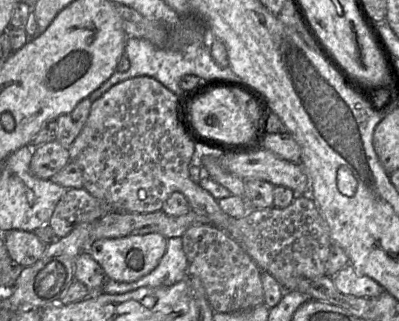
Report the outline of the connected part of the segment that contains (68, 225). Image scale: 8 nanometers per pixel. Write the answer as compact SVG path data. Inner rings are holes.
M85 188L67 189L57 203L48 224L58 238L81 223L94 223L112 209Z

